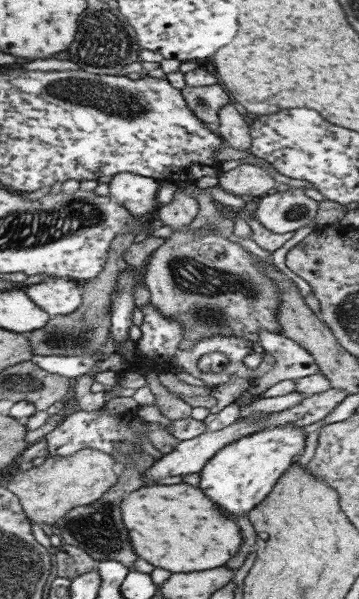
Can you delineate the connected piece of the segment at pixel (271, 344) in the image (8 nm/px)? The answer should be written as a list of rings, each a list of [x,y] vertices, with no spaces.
[[[260,329],[258,342],[264,352],[271,354],[273,363],[272,369],[254,382],[254,386],[249,389],[250,394],[258,396],[283,379],[300,379],[318,373],[318,366],[310,353],[282,333]]]

